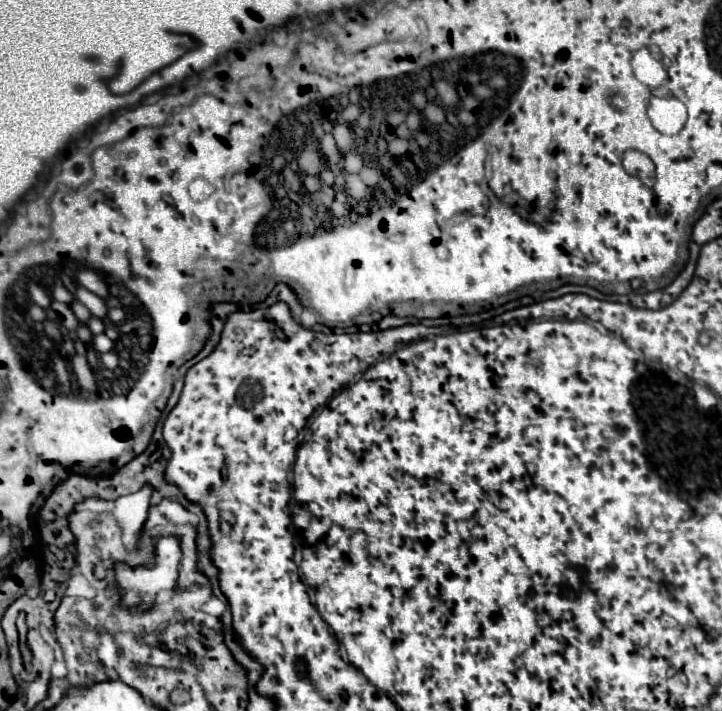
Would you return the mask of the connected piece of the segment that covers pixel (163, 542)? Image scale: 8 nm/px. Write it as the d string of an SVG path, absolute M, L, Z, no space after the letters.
M166 536L156 540L156 566L154 568L130 568L126 564L116 564L116 580L120 588L124 590L122 594L122 604L134 610L146 610L152 606L158 590L172 590L178 580L178 562L180 562L180 546L176 536Z

